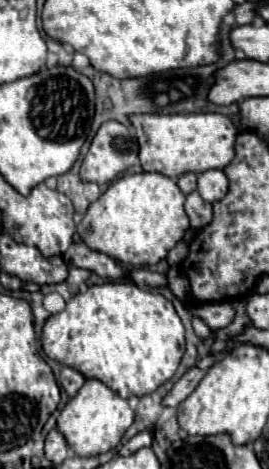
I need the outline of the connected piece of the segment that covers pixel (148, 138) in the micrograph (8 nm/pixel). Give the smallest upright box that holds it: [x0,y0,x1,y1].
[131,113,237,179]

